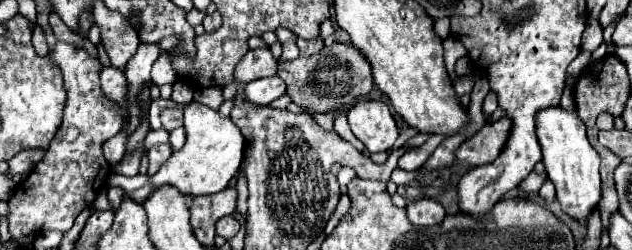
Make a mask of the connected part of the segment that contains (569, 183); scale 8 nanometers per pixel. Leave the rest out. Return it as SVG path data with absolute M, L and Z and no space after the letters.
M561 105L541 109L535 115L535 131L537 139L543 151L543 163L549 179L555 185L557 191L557 201L561 209L587 223L589 213L597 207L599 195L601 195L601 181L599 181L599 155L595 149L589 145L583 121L577 117L577 111L567 111Z

